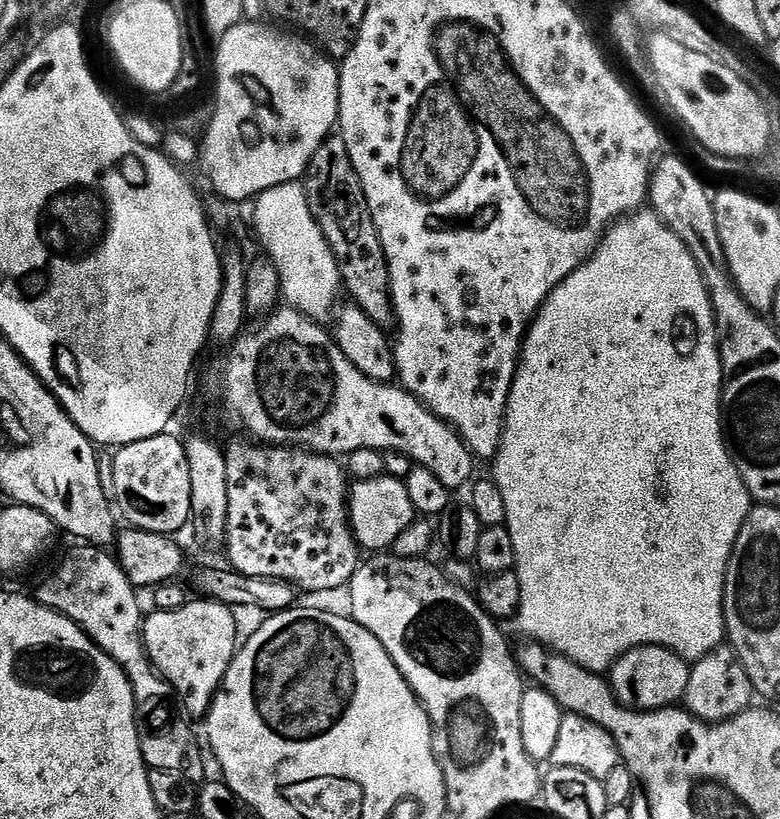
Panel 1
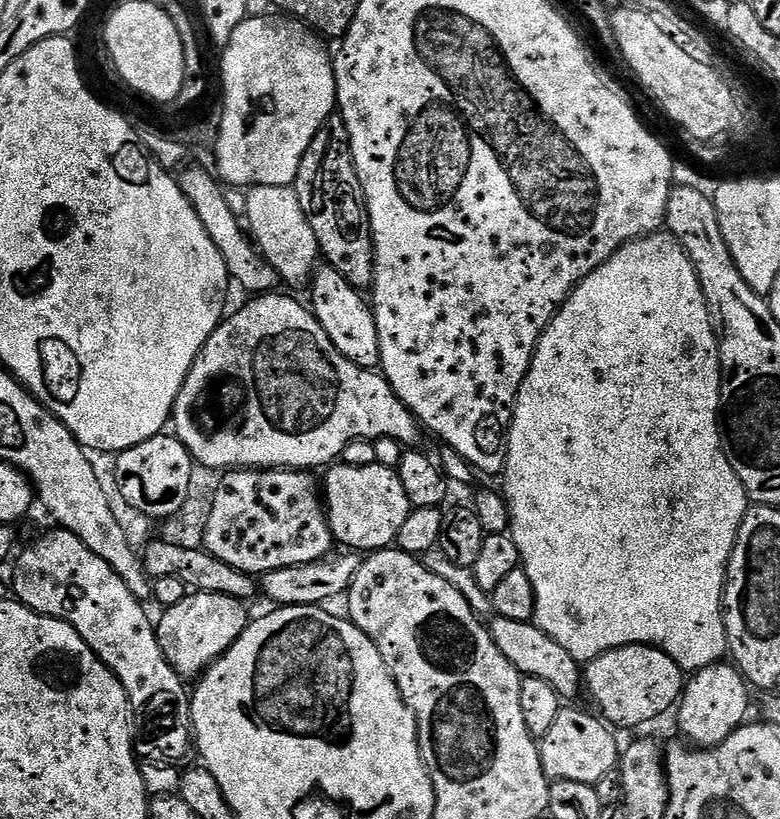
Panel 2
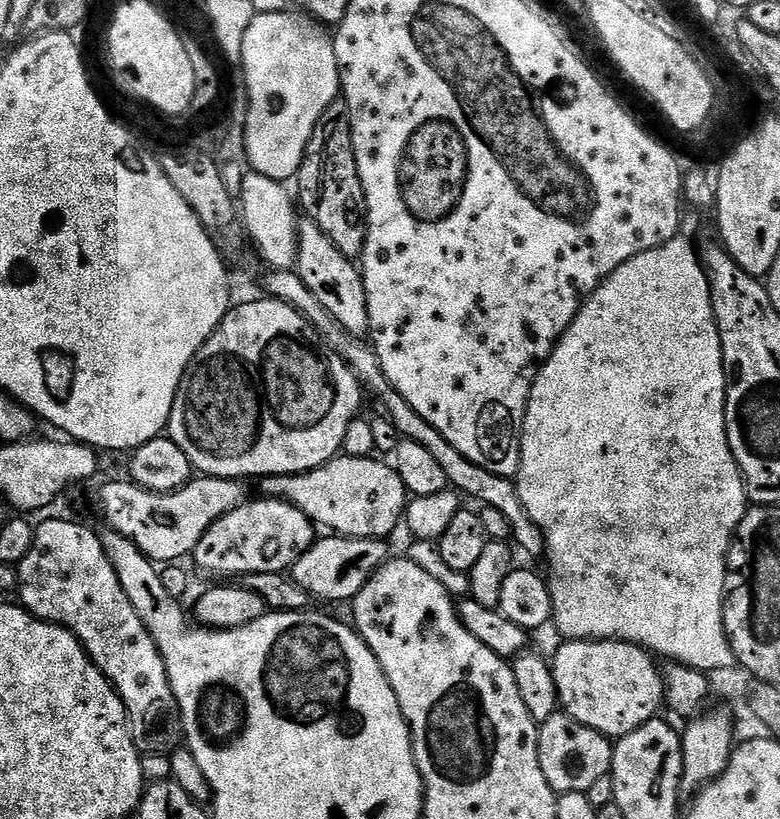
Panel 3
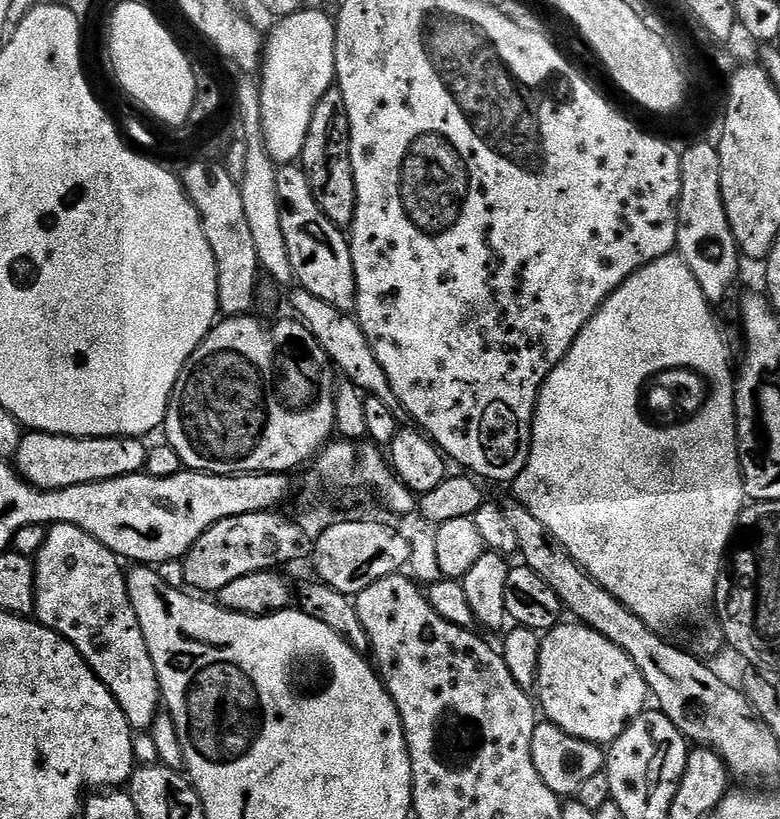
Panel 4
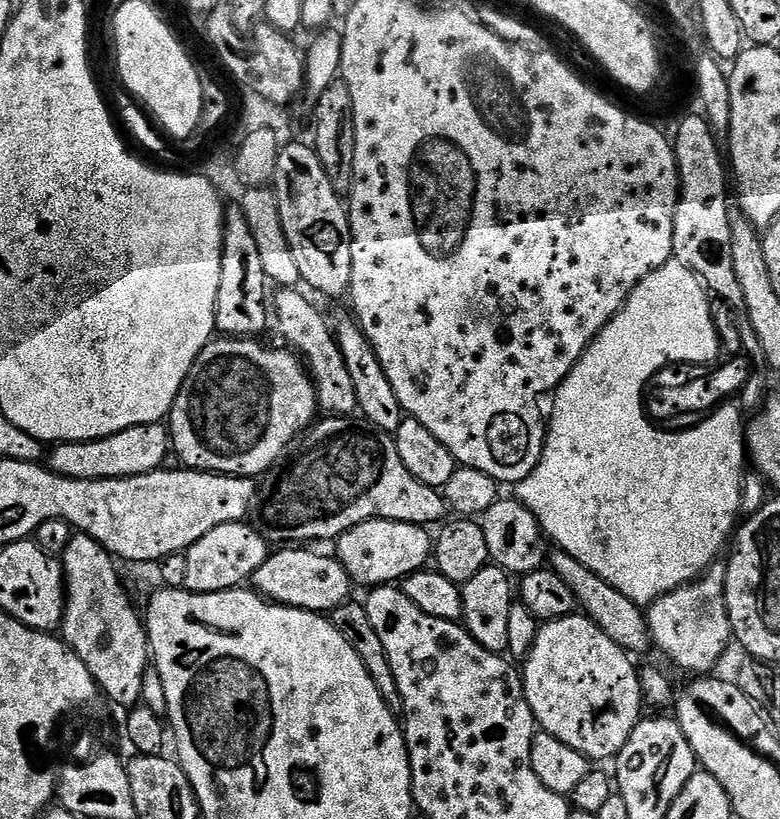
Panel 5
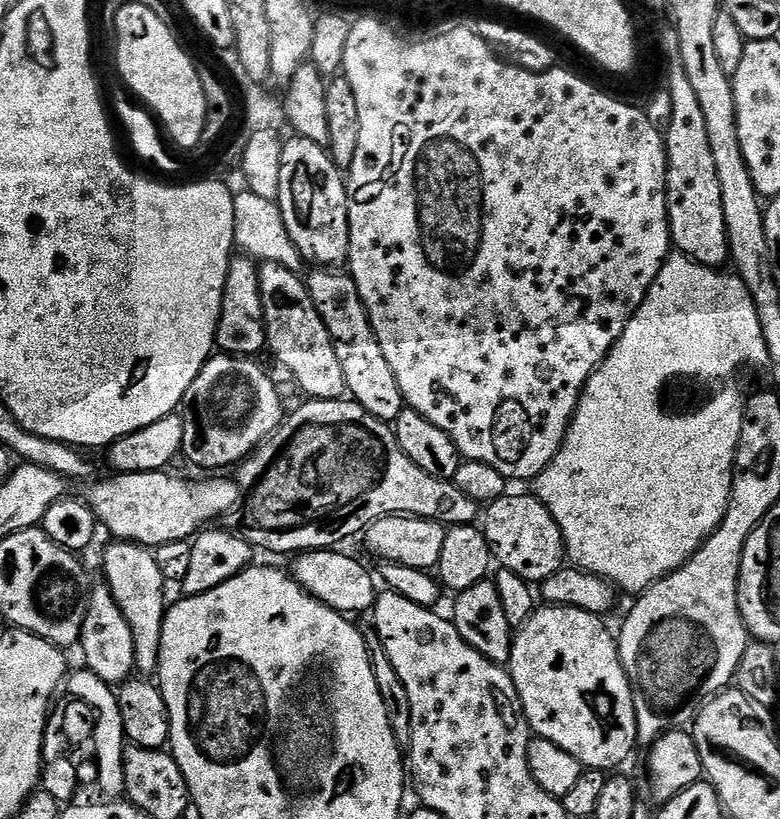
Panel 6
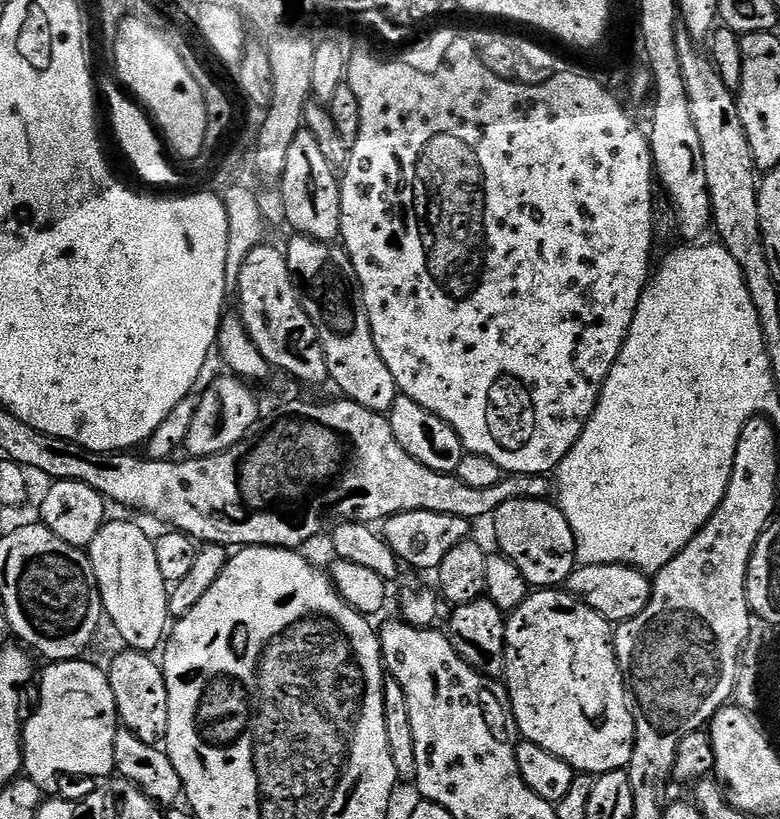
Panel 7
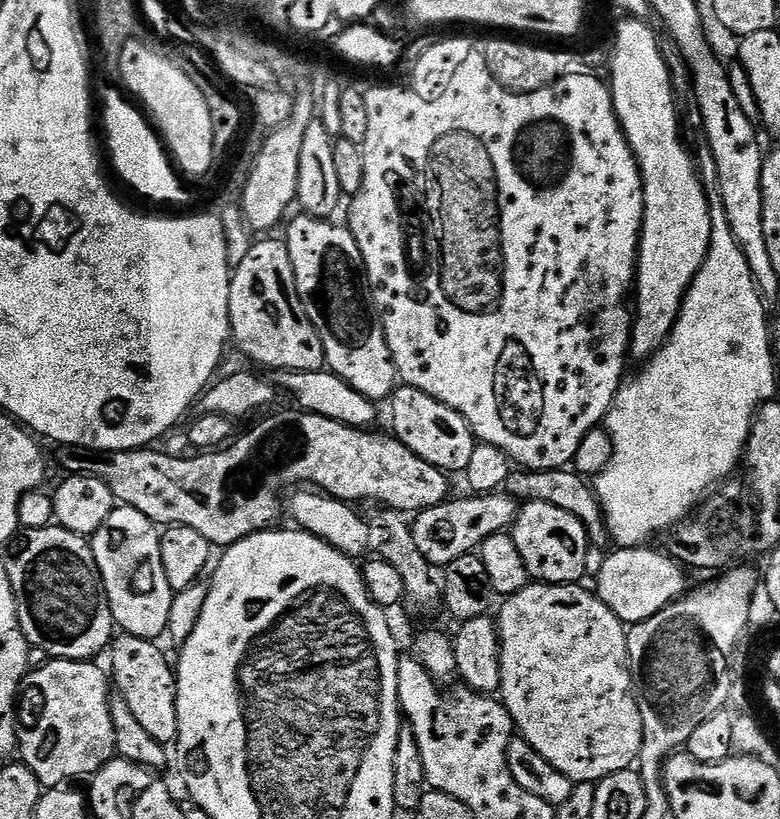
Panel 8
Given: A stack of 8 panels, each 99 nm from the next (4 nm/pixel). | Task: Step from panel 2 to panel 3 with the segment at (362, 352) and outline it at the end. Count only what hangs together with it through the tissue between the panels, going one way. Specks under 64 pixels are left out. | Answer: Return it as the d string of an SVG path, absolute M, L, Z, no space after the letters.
M301 219L296 230L296 237L298 238L298 250L294 271L305 283L306 288L310 290L311 294L314 294L318 302L326 308L327 313L334 318L334 322L342 326L343 330L348 331L353 337L367 337L369 335L368 307L366 306L364 280L360 276L359 267L349 257L344 256L342 250L338 250L338 246L334 246L334 242L330 242L330 238L326 238L326 234L322 234L322 230L313 220Z

